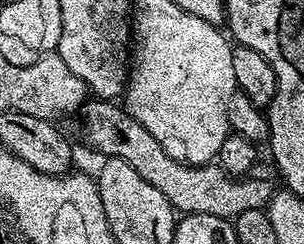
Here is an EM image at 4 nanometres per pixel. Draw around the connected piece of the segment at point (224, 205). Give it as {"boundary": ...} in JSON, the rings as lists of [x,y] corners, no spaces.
{"boundary":[[[98,97],[92,98],[83,104],[78,119],[80,125],[83,126],[83,139],[93,150],[100,151],[100,156],[103,157],[129,161],[129,165],[133,165],[133,169],[137,169],[137,173],[141,173],[141,177],[145,177],[145,181],[149,181],[149,185],[154,185],[171,202],[176,212],[183,215],[212,215],[213,217],[234,220],[235,216],[245,213],[245,209],[266,208],[276,193],[276,180],[274,178],[271,180],[267,175],[248,173],[242,177],[229,178],[227,172],[218,165],[192,167],[190,163],[182,163],[179,159],[175,159],[167,153],[166,147],[157,145],[157,137],[153,137],[143,125],[127,112],[126,106],[120,105],[118,102]]]}

